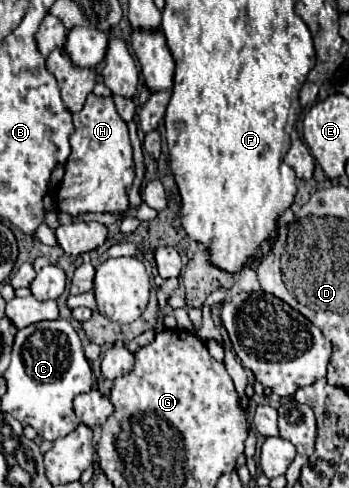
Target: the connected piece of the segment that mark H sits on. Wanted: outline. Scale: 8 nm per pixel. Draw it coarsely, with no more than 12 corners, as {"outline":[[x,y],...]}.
{"outline":[[89,94],[73,114],[57,208],[129,210],[125,120]]}

